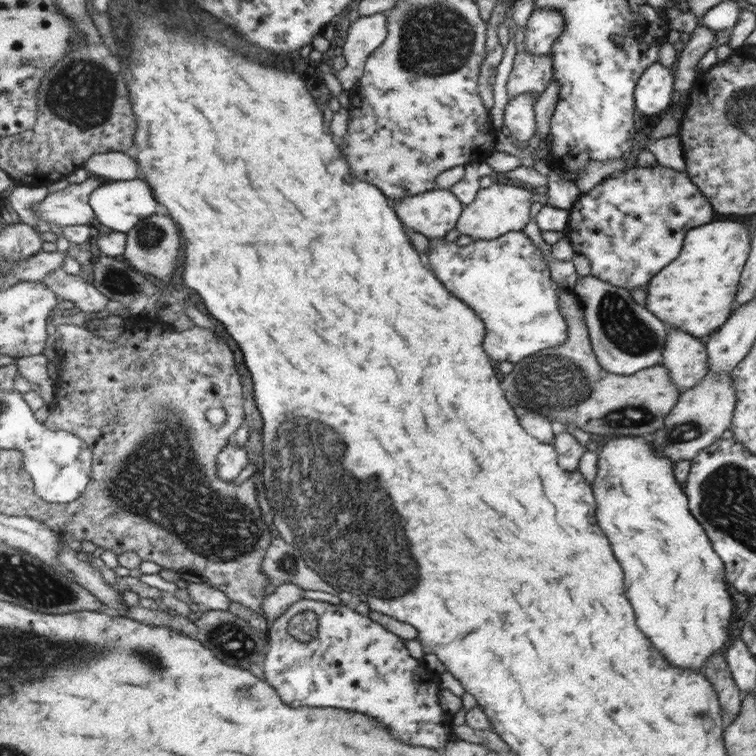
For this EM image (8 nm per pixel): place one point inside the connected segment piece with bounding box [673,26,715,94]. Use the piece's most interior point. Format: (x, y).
(700, 39)

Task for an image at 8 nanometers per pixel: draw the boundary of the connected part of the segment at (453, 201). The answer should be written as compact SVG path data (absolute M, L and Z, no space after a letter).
M429 190L392 202L409 231L429 239L444 238L461 216L461 200L449 190Z

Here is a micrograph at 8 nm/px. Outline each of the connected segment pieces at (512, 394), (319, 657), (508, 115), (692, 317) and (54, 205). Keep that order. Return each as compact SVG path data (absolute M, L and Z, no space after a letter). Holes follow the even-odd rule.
M561 289L559 309L567 322L568 337L561 346L515 361L513 370L504 375L501 390L507 402L539 412L555 422L576 426L597 440L634 435L648 437L661 429L665 416L678 402L681 392L673 385L662 364L623 376L603 370L589 346L583 326L582 307L575 296Z
M301 599L271 623L267 633L270 634L270 649L262 667L265 681L275 687L275 691L287 705L295 708L342 709L363 714L375 719L393 738L401 738L408 746L421 746L439 752L445 747L449 738L449 726L443 724L445 716L435 700L439 688L437 678L434 678L434 673L428 668L417 666L417 660L407 654L401 640L377 622L371 622L367 616L345 608L343 603L335 605L319 600ZM307 610L318 615L317 635L310 641L301 642L291 636L289 622L291 618Z
M520 94L510 98L503 108L502 126L517 140L529 140L536 131L534 96Z
M717 220L696 227L687 234L687 242L683 242L683 254L671 266L659 270L645 286L644 306L671 328L681 329L694 338L710 335L730 316L733 294L747 254L750 254L749 234L743 224Z
M91 176L81 184L69 184L51 193L43 202L33 207L37 218L54 223L61 228L96 224L96 213L90 204L94 190L108 182L105 178Z

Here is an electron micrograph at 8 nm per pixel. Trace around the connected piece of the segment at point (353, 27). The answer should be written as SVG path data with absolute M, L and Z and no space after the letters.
M377 13L357 17L349 23L344 42L336 42L336 50L345 59L343 70L334 72L347 91L362 76L367 57L383 44L385 38L385 16Z

